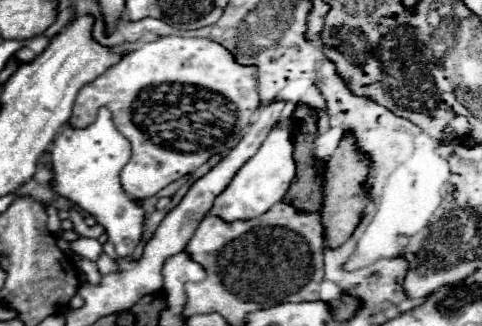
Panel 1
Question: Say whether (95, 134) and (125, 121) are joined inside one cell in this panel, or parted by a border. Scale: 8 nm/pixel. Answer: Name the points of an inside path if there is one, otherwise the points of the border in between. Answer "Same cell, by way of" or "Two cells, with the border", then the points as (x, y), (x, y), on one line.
Two cells, with the border (66, 127), (85, 129), (94, 123), (101, 108), (108, 109), (112, 114), (116, 129), (131, 143), (132, 154), (130, 161), (126, 164)

